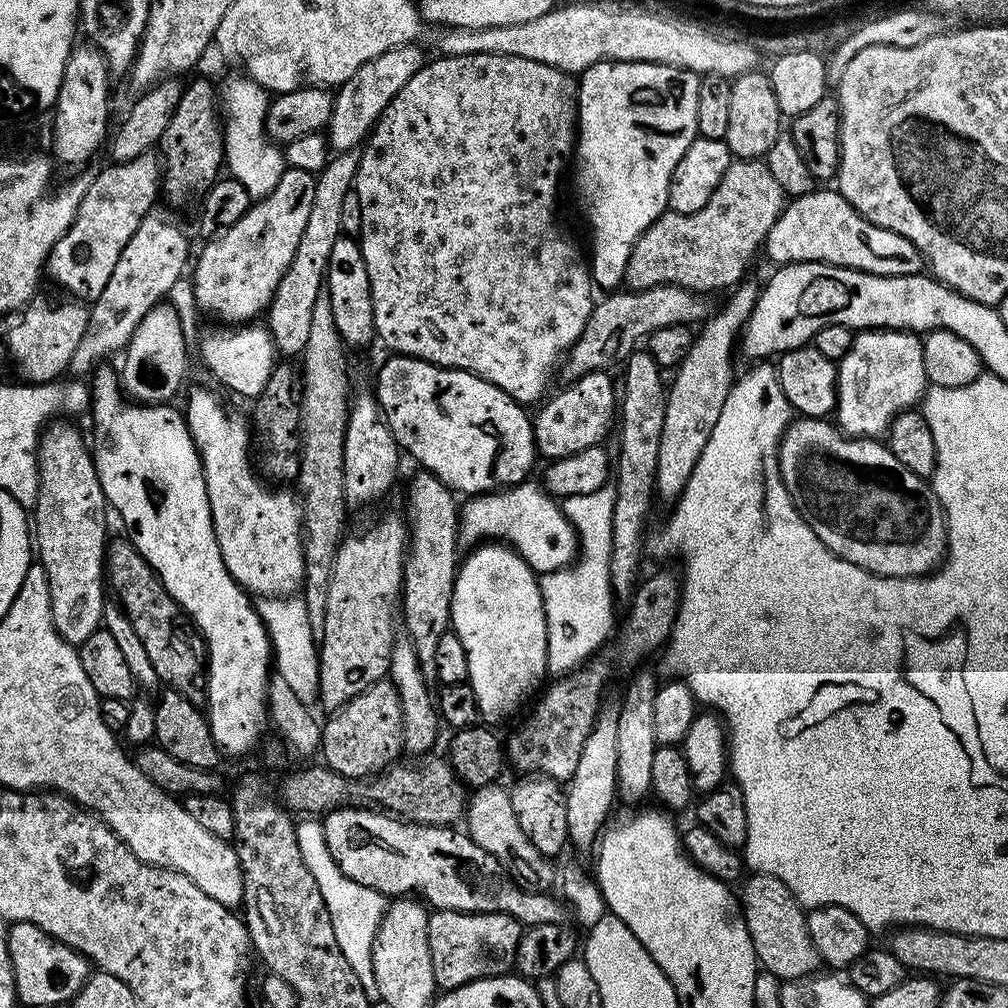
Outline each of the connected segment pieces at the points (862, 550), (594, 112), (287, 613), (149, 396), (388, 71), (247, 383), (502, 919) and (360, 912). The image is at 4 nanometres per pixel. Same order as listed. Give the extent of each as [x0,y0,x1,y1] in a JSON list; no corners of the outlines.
[[780,418,948,576],[574,60,700,290],[258,598,320,705],[118,302,188,404],[326,43,426,152],[200,322,278,398],[428,911,521,989],[295,818,386,1002]]

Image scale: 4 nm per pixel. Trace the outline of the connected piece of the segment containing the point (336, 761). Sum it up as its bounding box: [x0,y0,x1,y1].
[319,680,404,781]

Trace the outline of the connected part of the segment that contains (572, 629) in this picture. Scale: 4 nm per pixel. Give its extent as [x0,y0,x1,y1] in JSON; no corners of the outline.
[539,487,615,678]

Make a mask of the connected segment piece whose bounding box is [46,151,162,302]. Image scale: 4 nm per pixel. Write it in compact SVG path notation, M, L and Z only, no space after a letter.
M155 151L138 154L138 158L130 158L130 162L109 165L88 180L88 189L74 222L66 234L54 242L48 255L47 279L49 276L72 295L69 297L80 302L91 302L102 294L122 250L126 250L126 242L134 238L134 230L142 226L142 218L152 211L157 203L156 192L158 196L162 188L162 161Z

